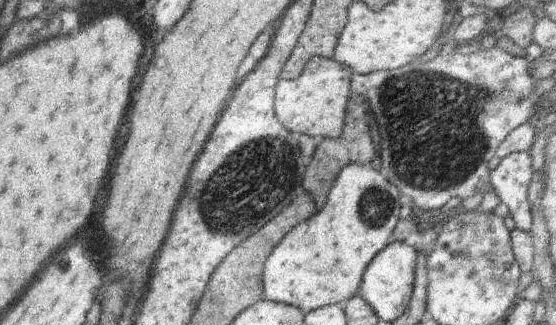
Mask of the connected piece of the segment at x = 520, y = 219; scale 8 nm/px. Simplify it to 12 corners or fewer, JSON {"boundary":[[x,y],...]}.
{"boundary":[[513,152],[490,171],[493,190],[517,228],[533,227],[529,152]]}

